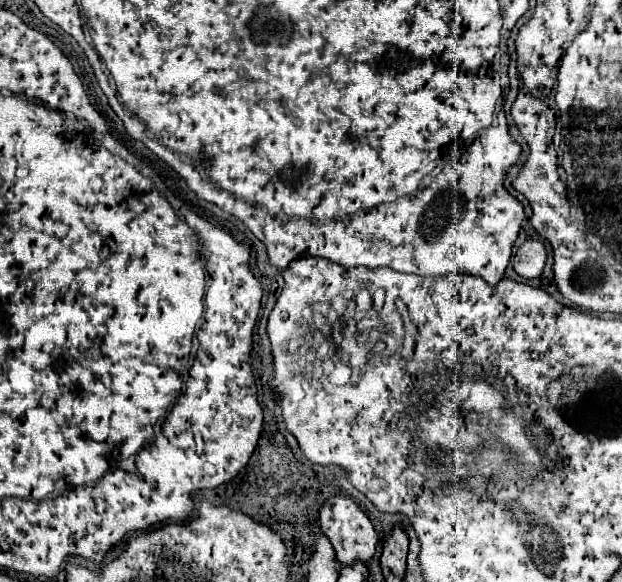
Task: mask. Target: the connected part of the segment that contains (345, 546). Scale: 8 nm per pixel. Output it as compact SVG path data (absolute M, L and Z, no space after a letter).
M344 494L330 496L322 508L320 508L320 524L322 532L330 538L334 550L336 550L336 560L340 564L352 564L356 560L360 562L370 562L374 556L374 550L378 546L378 534L372 528L372 522L368 516L356 506L356 502Z

